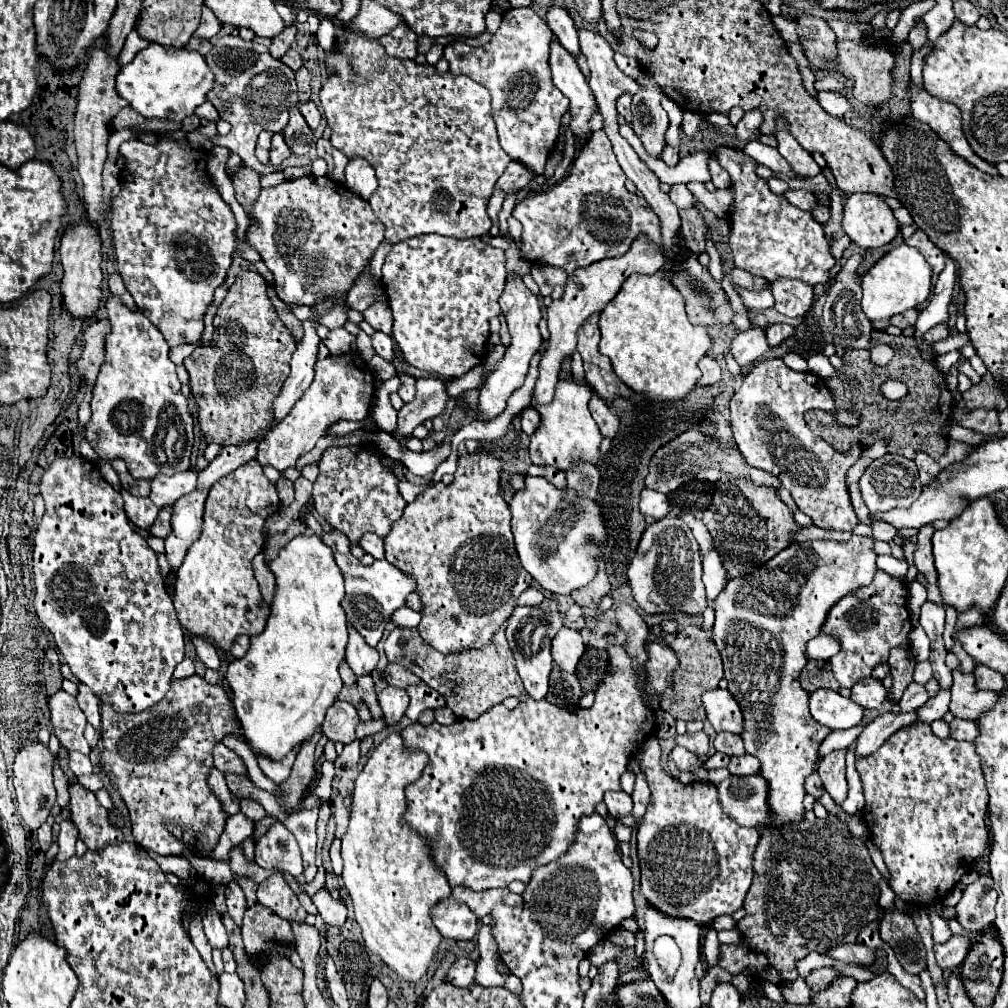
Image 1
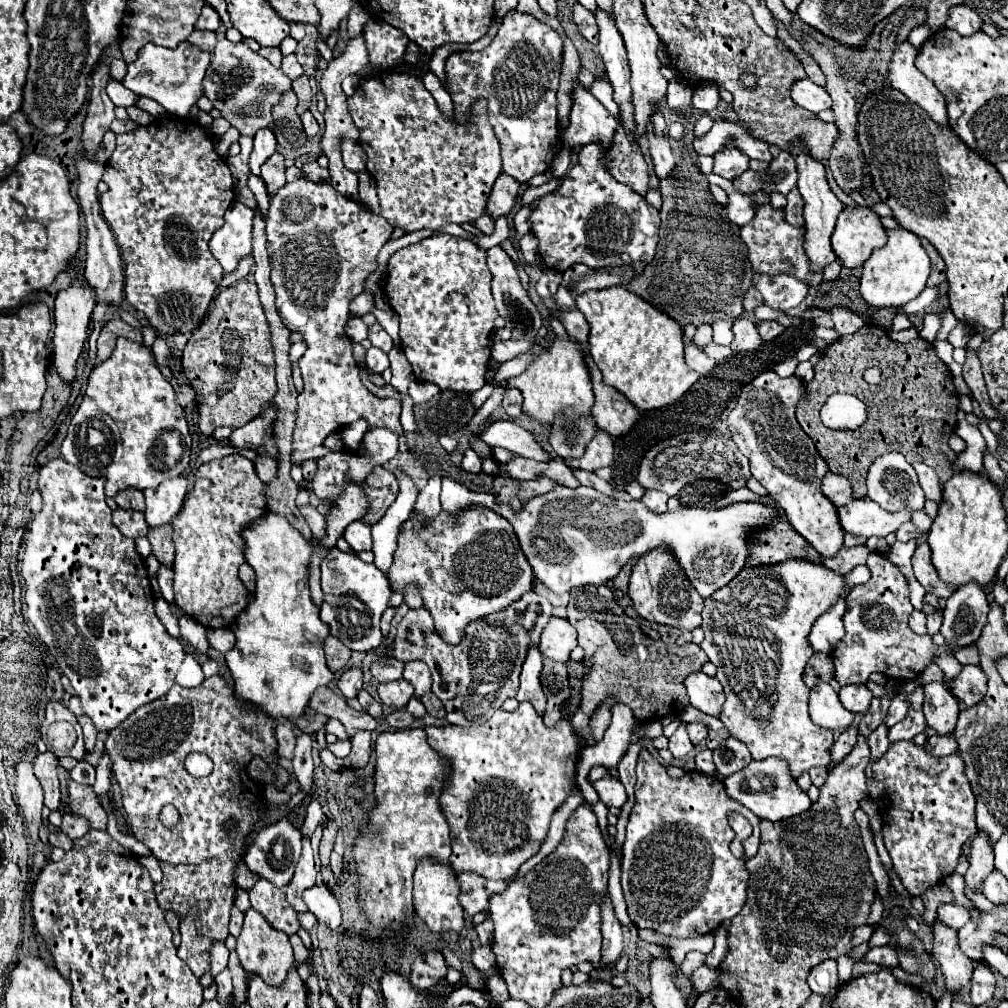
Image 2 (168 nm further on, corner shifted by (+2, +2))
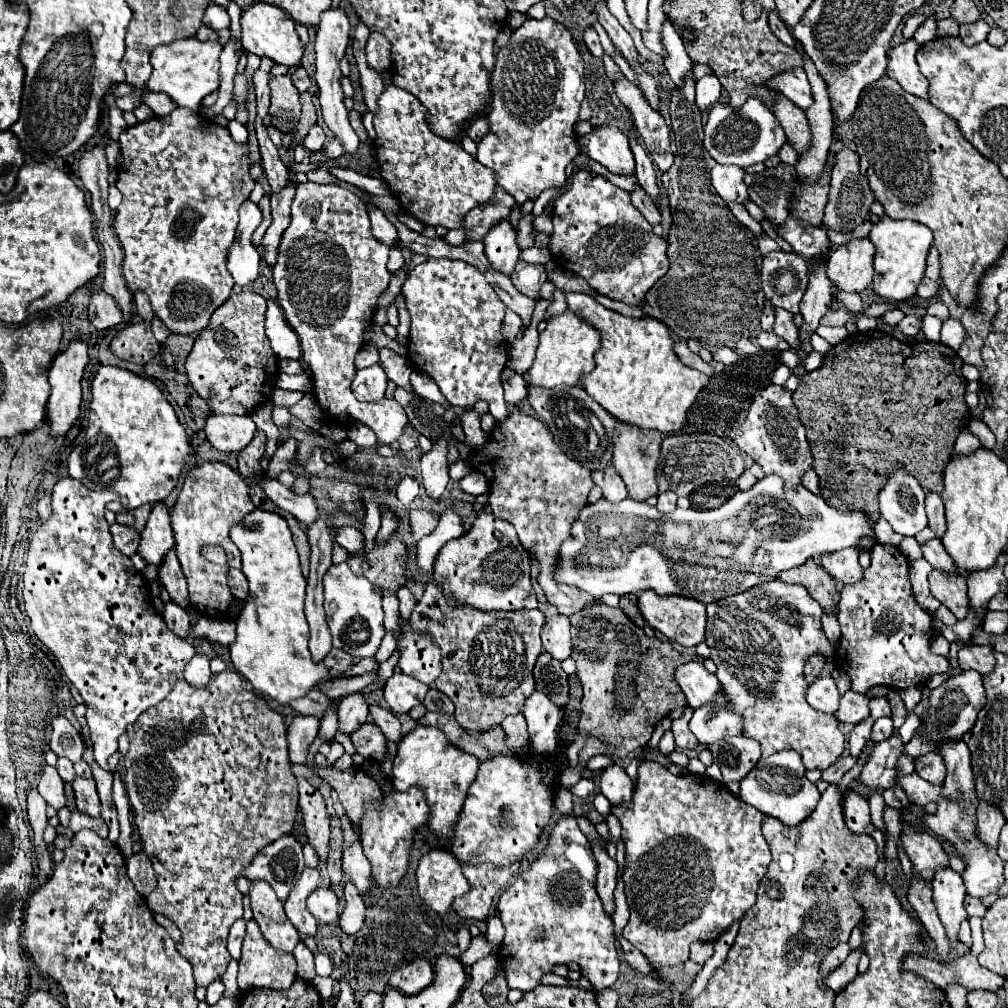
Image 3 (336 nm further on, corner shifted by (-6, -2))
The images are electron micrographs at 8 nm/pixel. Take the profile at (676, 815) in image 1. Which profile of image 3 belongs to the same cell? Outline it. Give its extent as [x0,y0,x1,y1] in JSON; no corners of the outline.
[611,760,771,972]

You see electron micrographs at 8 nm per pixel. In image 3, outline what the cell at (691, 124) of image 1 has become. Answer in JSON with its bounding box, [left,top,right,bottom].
[661,22,693,86]

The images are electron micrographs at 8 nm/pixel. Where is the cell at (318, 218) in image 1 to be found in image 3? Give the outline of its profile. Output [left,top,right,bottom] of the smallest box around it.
[273,184,407,444]

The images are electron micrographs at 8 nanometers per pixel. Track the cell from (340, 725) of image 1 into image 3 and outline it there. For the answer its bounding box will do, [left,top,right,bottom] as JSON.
[351,722,387,762]

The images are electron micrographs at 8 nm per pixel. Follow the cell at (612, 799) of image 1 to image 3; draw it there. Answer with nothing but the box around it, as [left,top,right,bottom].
[599,766,635,806]

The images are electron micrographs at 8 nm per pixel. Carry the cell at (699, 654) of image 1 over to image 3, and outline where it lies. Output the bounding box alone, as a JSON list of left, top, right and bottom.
[569,602,705,770]

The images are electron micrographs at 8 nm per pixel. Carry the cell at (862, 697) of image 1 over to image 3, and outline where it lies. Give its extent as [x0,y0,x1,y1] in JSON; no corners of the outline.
[833,690,869,724]

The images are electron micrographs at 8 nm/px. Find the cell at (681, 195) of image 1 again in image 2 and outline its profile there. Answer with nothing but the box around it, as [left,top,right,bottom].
[647,124,675,180]

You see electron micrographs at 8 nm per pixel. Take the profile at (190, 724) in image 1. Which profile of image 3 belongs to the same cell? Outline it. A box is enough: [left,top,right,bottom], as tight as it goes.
[123,670,299,988]

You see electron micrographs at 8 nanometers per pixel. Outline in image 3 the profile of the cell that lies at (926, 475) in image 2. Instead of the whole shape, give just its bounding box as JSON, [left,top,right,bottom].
[925,494,945,540]

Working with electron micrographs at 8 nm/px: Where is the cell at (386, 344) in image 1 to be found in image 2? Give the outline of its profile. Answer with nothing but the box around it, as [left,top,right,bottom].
[365,346,389,374]

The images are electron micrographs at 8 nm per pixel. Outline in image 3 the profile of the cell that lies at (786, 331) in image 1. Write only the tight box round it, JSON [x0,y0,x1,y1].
[757,332,791,352]

